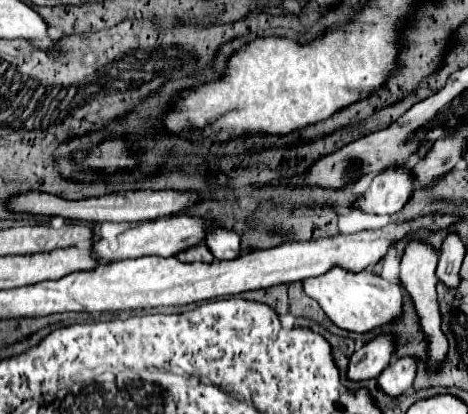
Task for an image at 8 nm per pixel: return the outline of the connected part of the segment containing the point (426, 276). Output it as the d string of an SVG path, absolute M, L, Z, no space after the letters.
M415 237L407 243L405 247L405 253L403 253L403 259L401 259L401 283L405 287L405 291L409 291L415 307L417 307L417 313L421 317L421 327L423 331L429 335L429 367L435 369L439 361L443 361L445 353L447 353L447 341L445 341L445 335L441 333L441 315L439 315L439 309L437 309L437 303L435 303L435 283L437 283L437 277L435 277L435 267L437 267L437 251L433 245L429 245L427 241Z

